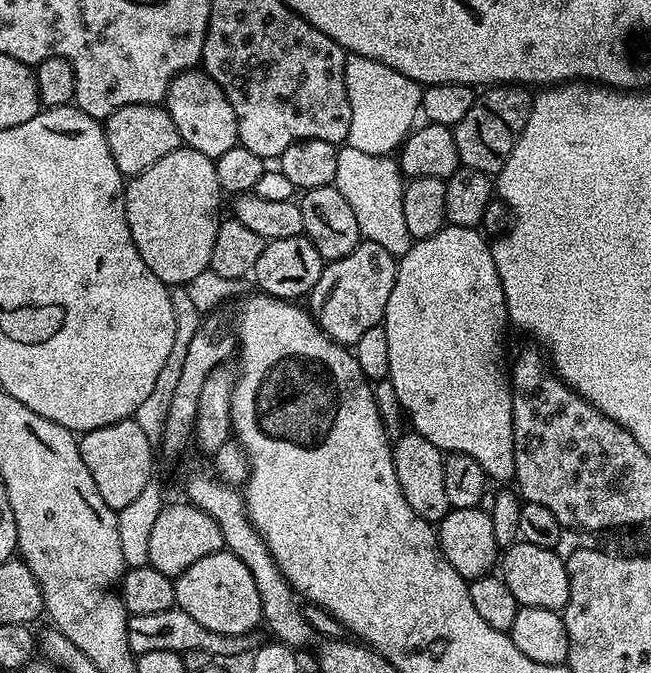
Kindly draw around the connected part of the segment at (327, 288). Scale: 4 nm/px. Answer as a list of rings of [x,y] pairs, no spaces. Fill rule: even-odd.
[[[361,239],[360,244],[354,246],[350,254],[346,254],[346,258],[325,263],[318,282],[306,297],[307,311],[312,313],[313,320],[331,340],[345,346],[355,346],[358,338],[366,334],[366,330],[374,330],[383,325],[386,302],[390,302],[390,290],[394,290],[397,263],[397,257],[392,256],[390,250],[382,250],[378,242]]]

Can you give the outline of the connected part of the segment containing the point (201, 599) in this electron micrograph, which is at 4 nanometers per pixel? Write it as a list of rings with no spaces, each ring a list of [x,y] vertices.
[[[221,550],[214,554],[206,554],[206,558],[200,558],[198,562],[194,562],[194,566],[190,566],[190,570],[175,577],[174,583],[176,607],[186,614],[190,614],[190,618],[194,618],[194,622],[206,626],[206,630],[230,636],[247,636],[255,633],[256,627],[261,627],[264,615],[258,586],[254,586],[254,574],[250,574],[250,570],[246,570],[244,563],[234,553]]]

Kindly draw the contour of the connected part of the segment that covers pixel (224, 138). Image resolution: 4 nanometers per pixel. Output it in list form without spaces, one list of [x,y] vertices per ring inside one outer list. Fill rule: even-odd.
[[[193,70],[173,78],[168,87],[166,107],[170,118],[174,118],[174,126],[178,126],[183,147],[198,150],[198,154],[206,154],[214,161],[226,154],[226,150],[237,147],[240,135],[234,106],[230,106],[222,86],[218,86],[207,72]]]

